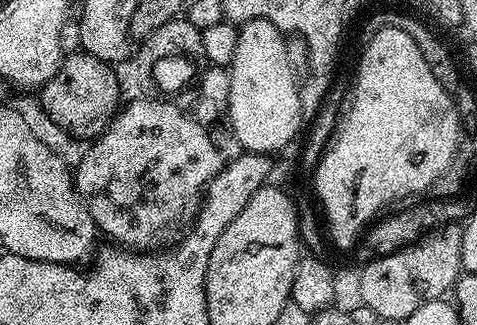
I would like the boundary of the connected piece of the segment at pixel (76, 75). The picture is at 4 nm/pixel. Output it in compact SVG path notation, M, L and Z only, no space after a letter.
M75 50L72 56L70 53L56 75L41 88L43 108L48 118L71 136L100 136L121 107L119 80L115 72L112 65L101 62L101 58L93 58L88 52Z

